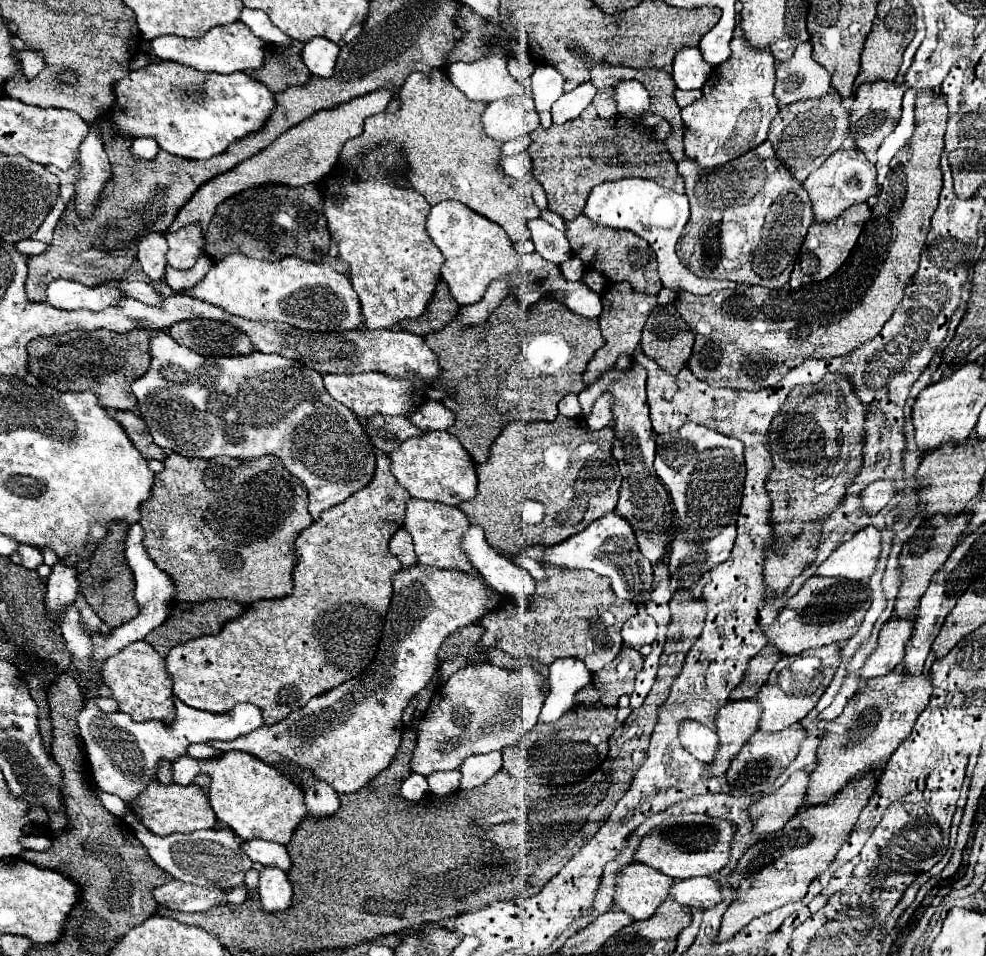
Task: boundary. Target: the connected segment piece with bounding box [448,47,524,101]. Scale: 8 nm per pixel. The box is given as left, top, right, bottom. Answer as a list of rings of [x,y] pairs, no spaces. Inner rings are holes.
[[[488,49],[488,57],[474,63],[452,63],[448,67],[450,81],[466,95],[490,95],[490,101],[510,95],[522,95],[524,87],[508,73],[506,55],[496,49]]]

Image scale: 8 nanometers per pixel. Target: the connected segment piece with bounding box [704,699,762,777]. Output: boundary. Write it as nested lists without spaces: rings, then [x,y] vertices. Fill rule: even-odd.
[[[754,699],[730,701],[726,707],[718,711],[718,717],[714,723],[720,739],[718,757],[714,757],[714,765],[704,765],[706,773],[710,773],[712,777],[726,773],[730,761],[738,755],[740,747],[758,729],[760,711],[762,709]]]

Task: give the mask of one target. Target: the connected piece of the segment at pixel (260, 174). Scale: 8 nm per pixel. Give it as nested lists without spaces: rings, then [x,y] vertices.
[[[376,89],[374,93],[366,93],[358,99],[350,99],[346,105],[338,105],[338,109],[322,109],[322,113],[314,113],[314,117],[300,121],[298,125],[294,125],[294,129],[282,133],[282,137],[278,137],[278,141],[274,141],[266,149],[262,149],[262,153],[248,157],[234,169],[230,169],[230,171],[210,179],[210,183],[202,185],[198,189],[198,193],[194,193],[194,197],[182,207],[182,211],[178,213],[178,219],[174,221],[174,225],[168,231],[180,229],[190,223],[198,223],[198,225],[202,225],[202,231],[206,231],[208,221],[212,219],[212,215],[216,211],[216,205],[248,187],[256,187],[256,185],[264,185],[264,183],[286,183],[292,187],[300,187],[306,183],[322,181],[326,175],[332,173],[344,141],[358,137],[362,133],[364,119],[370,115],[376,115],[376,113],[384,113],[390,99],[392,99],[390,89],[382,89],[382,91]]]

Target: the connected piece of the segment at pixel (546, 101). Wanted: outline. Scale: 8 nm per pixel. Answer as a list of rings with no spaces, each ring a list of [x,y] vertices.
[[[540,65],[530,77],[530,89],[532,99],[536,105],[536,111],[550,111],[552,103],[562,97],[564,77],[550,65]]]

